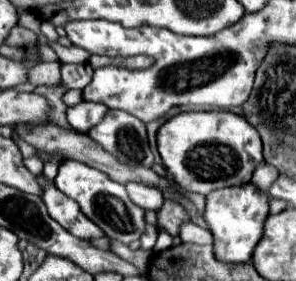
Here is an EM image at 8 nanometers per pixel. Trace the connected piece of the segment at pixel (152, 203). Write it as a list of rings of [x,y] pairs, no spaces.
[[[127,183],[125,189],[129,197],[135,201],[135,205],[143,207],[145,211],[159,211],[163,205],[163,193],[157,187],[149,187],[141,183]]]

